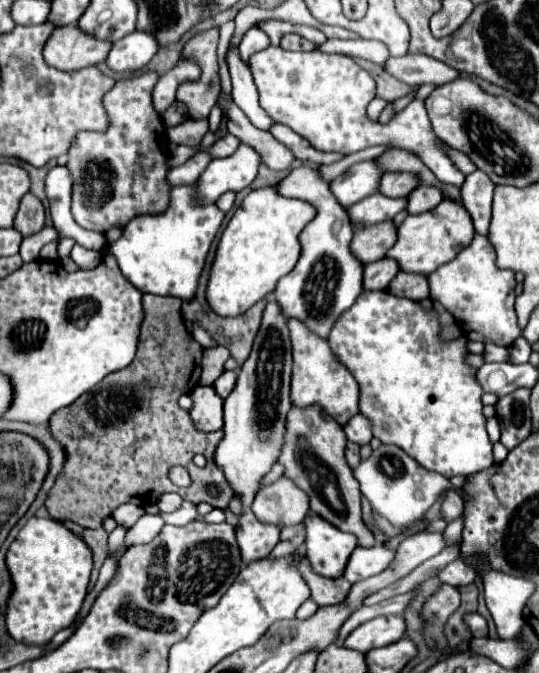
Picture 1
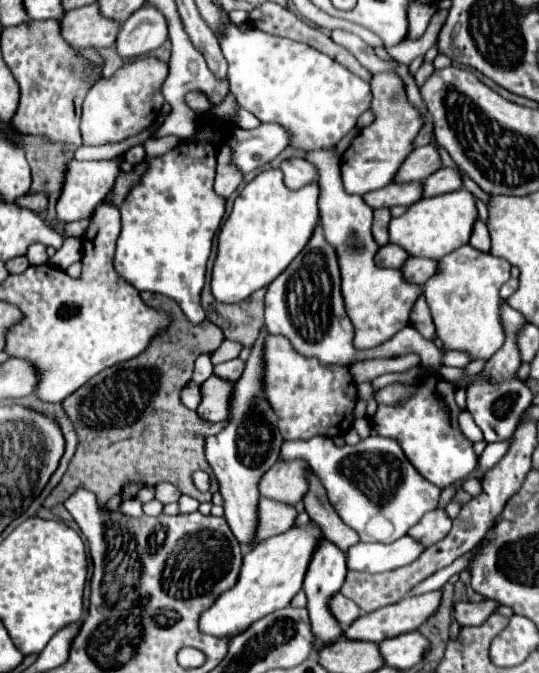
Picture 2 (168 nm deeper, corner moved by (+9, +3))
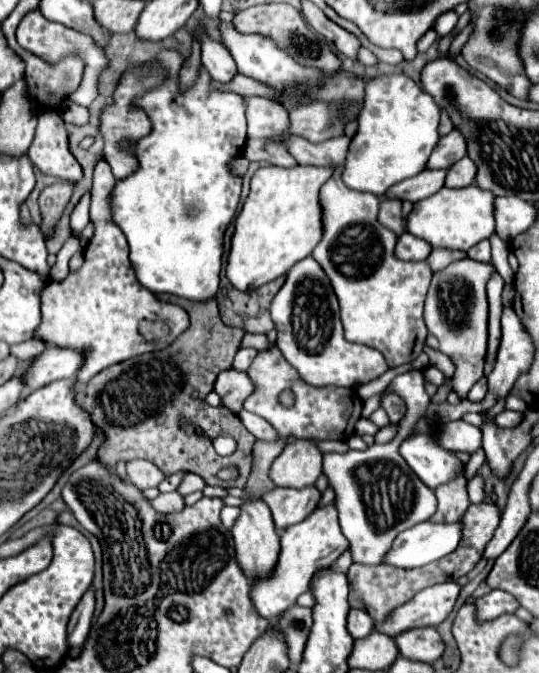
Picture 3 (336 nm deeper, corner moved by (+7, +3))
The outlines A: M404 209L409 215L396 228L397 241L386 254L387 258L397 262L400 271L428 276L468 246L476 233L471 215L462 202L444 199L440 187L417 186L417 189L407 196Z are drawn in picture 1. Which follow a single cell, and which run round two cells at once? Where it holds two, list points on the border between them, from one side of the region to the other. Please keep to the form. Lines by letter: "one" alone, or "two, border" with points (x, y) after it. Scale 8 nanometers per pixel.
A: two, border (444, 199), (431, 209), (409, 215)

